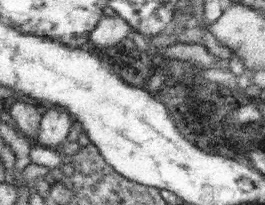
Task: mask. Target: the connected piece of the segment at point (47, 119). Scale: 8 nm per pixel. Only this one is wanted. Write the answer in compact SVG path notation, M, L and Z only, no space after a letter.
M61 107L50 108L43 114L36 142L51 148L59 148L60 143L69 137L75 121L73 116Z

